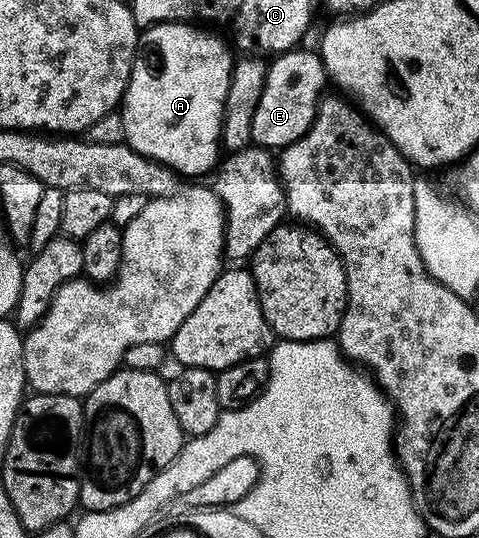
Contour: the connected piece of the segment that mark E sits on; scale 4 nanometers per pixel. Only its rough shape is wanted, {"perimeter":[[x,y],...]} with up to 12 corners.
{"perimeter":[[314,50],[268,62],[256,147],[287,147],[315,119],[329,76]]}

